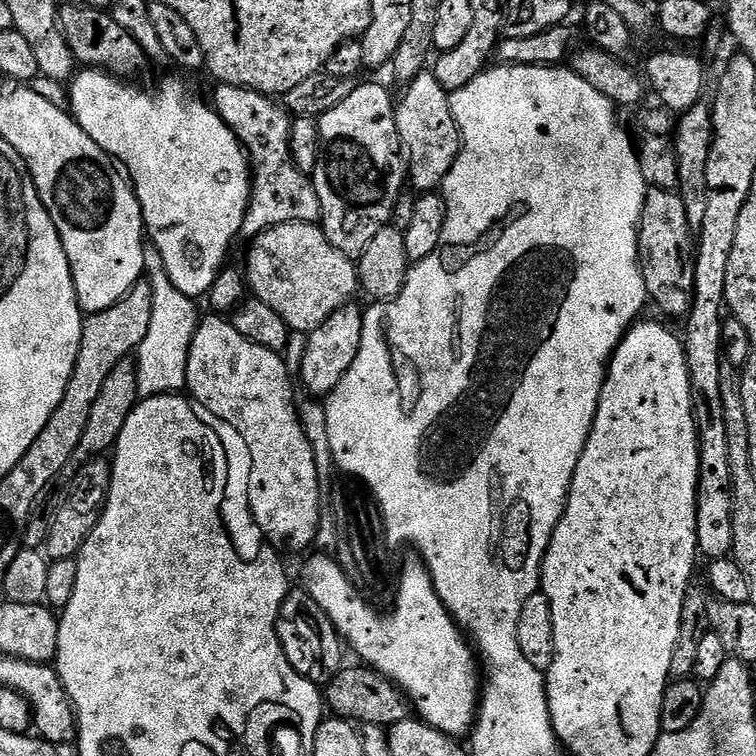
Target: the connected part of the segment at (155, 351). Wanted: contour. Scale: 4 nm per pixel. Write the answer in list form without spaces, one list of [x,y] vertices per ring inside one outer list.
[[[152,262],[146,268],[147,279],[152,279],[152,313],[146,316],[148,329],[142,338],[139,348],[134,353],[136,366],[136,391],[141,397],[166,396],[176,394],[187,385],[186,366],[188,365],[188,351],[192,345],[192,339],[196,333],[198,315],[193,297],[182,294],[170,282],[170,278],[164,273],[164,268],[159,262]]]

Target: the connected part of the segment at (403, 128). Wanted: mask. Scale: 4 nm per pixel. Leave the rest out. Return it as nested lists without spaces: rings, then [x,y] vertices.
[[[432,70],[418,73],[403,92],[404,97],[399,98],[395,109],[400,151],[406,161],[406,180],[416,194],[432,194],[443,185],[460,153],[460,131],[454,122],[452,102]]]

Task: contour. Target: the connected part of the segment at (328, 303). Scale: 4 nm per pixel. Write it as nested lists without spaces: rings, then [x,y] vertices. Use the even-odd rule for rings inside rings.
[[[301,222],[274,226],[273,228],[266,229],[256,239],[253,239],[250,246],[252,246],[252,249],[248,252],[248,280],[246,276],[247,287],[250,289],[251,295],[253,292],[253,294],[256,295],[266,307],[268,307],[265,309],[267,309],[267,311],[273,316],[279,316],[291,331],[293,328],[294,331],[302,332],[302,334],[311,333],[314,329],[320,326],[322,322],[334,312],[334,310],[340,309],[344,304],[349,303],[355,297],[353,296],[354,292],[357,292],[359,289],[359,271],[357,265],[349,257],[337,251],[331,243],[324,240],[321,229],[317,227],[315,223]]]

